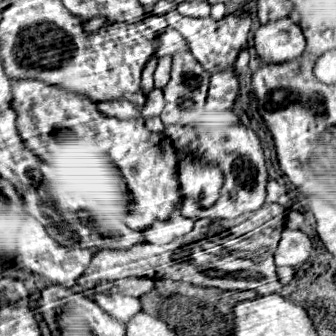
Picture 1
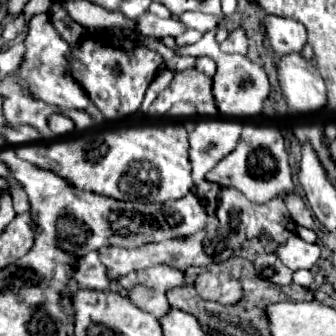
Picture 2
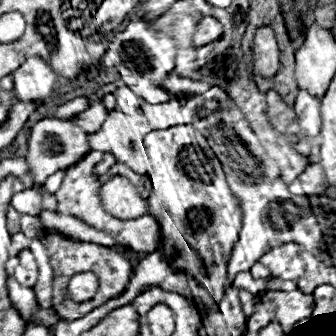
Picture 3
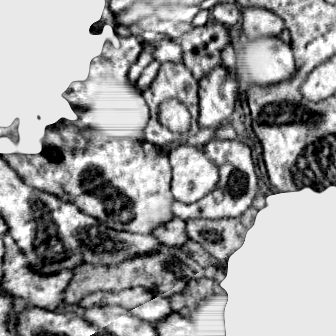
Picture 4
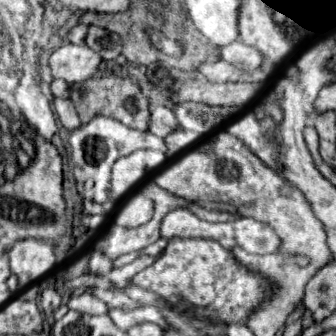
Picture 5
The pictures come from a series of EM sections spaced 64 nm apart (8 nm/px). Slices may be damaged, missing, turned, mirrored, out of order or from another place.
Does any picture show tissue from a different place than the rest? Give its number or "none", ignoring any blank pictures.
none

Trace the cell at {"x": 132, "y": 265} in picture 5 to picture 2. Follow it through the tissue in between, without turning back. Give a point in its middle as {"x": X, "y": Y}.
{"x": 239, "y": 86}

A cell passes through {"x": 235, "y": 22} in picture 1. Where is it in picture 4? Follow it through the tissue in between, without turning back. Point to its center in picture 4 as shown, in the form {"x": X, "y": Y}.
{"x": 201, "y": 48}

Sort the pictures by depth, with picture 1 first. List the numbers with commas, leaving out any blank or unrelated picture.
1, 4, 5, 2, 3

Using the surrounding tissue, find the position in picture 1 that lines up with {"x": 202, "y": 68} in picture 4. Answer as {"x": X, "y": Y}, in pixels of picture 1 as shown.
{"x": 216, "y": 60}

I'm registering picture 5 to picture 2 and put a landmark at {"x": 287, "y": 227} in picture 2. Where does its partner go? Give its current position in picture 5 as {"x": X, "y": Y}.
{"x": 75, "y": 88}

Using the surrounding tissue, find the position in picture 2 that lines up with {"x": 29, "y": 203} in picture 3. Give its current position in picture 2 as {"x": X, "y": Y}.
{"x": 205, "y": 41}

